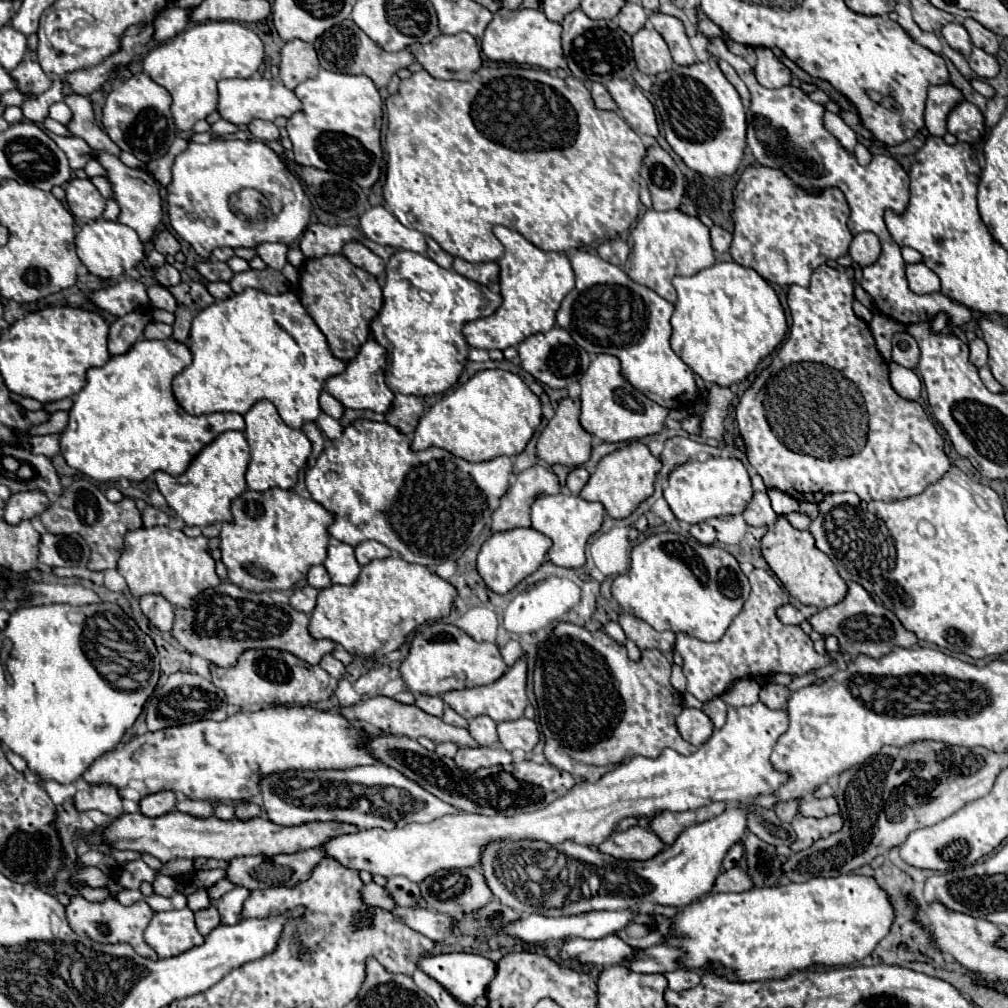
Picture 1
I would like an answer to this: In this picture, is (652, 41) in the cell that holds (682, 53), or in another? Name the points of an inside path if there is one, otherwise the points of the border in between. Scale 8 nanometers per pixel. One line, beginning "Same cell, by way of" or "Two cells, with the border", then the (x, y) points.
Two cells, with the border (649, 23), (667, 42), (674, 59), (674, 64)

